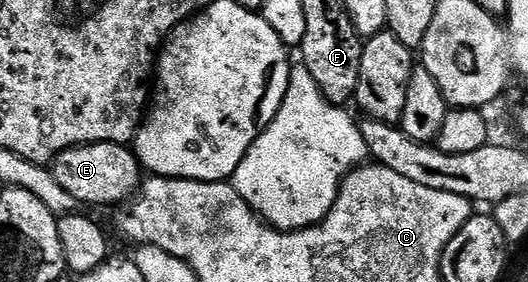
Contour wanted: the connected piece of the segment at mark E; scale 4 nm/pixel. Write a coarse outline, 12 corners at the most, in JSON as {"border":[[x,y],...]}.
{"border":[[94,142],[55,157],[51,175],[91,206],[136,197],[130,145]]}

